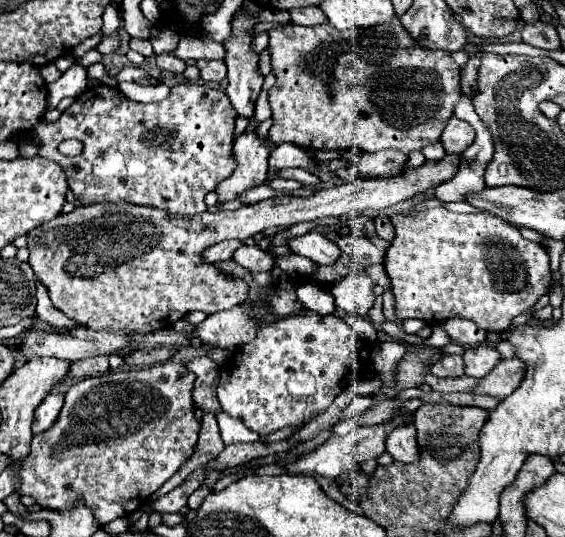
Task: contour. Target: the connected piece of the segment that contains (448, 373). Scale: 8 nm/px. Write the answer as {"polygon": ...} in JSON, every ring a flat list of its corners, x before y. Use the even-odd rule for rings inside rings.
{"polygon":[[442,355,440,361,430,365,430,373,436,377,460,377,464,375,464,361,460,355]]}

